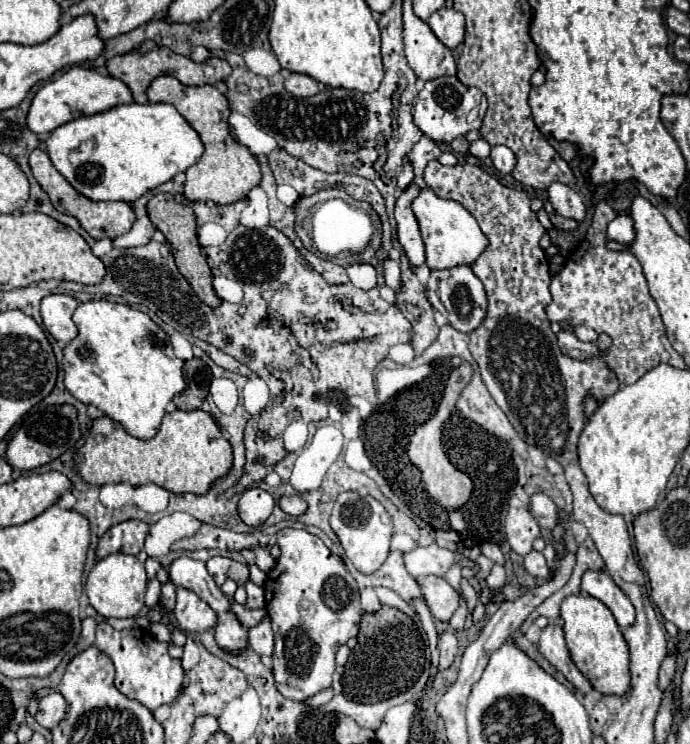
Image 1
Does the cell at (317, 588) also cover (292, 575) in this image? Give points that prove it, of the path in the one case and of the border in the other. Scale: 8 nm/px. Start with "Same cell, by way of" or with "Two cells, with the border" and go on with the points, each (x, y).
Same cell, by way of (307, 579)

